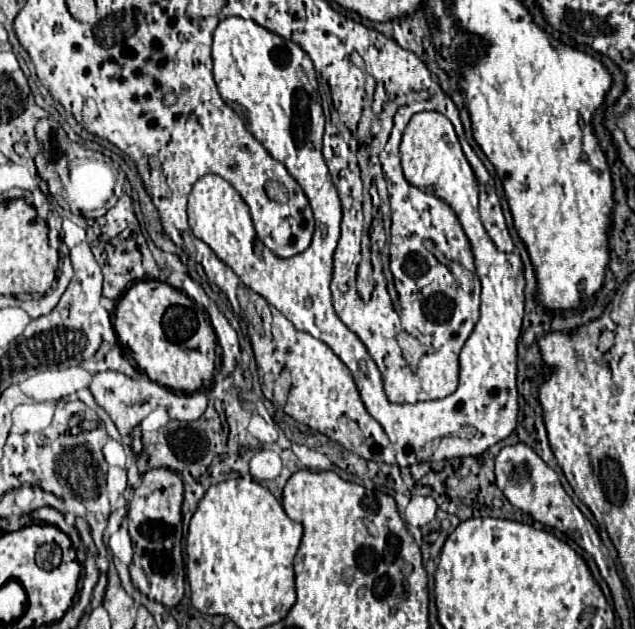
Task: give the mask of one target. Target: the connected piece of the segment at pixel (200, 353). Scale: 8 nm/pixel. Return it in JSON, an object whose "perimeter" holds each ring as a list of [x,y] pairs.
{"perimeter":[[[158,279],[136,281],[116,303],[114,329],[120,345],[152,381],[184,393],[208,391],[214,377],[216,333],[204,311],[180,289]]]}

